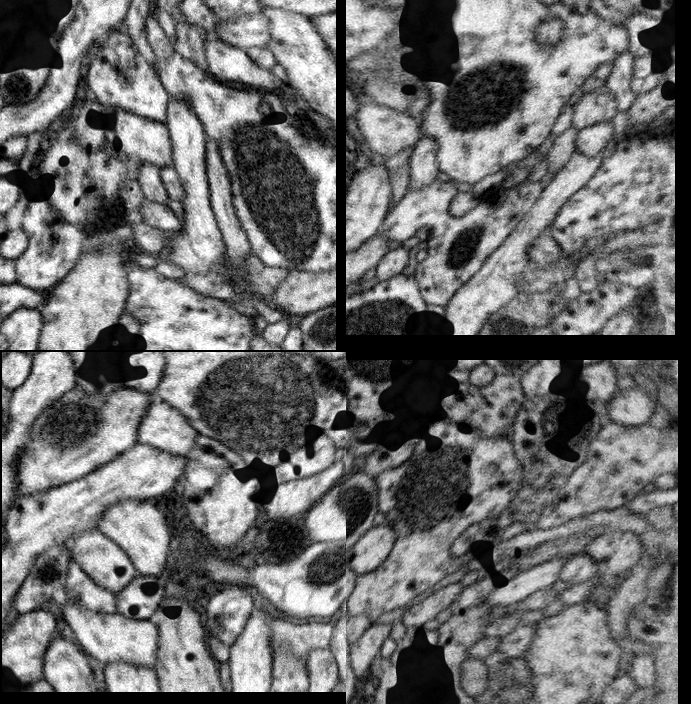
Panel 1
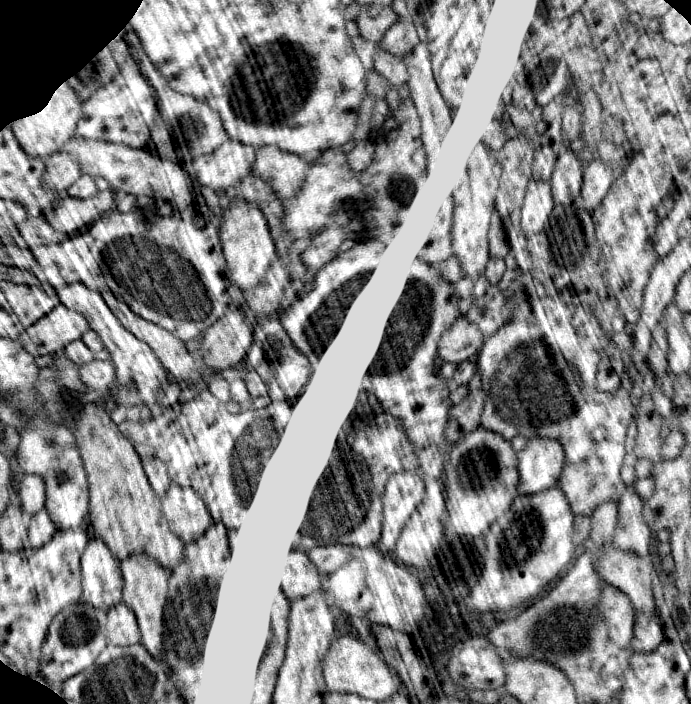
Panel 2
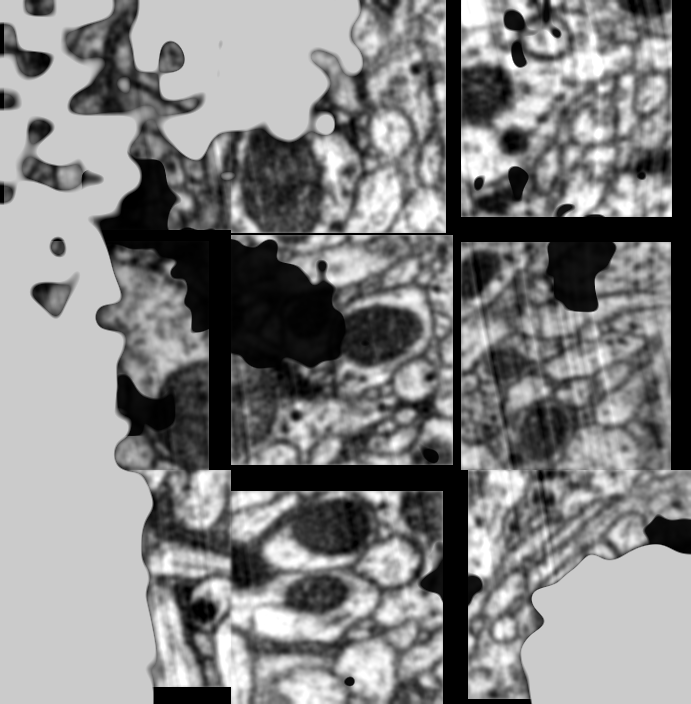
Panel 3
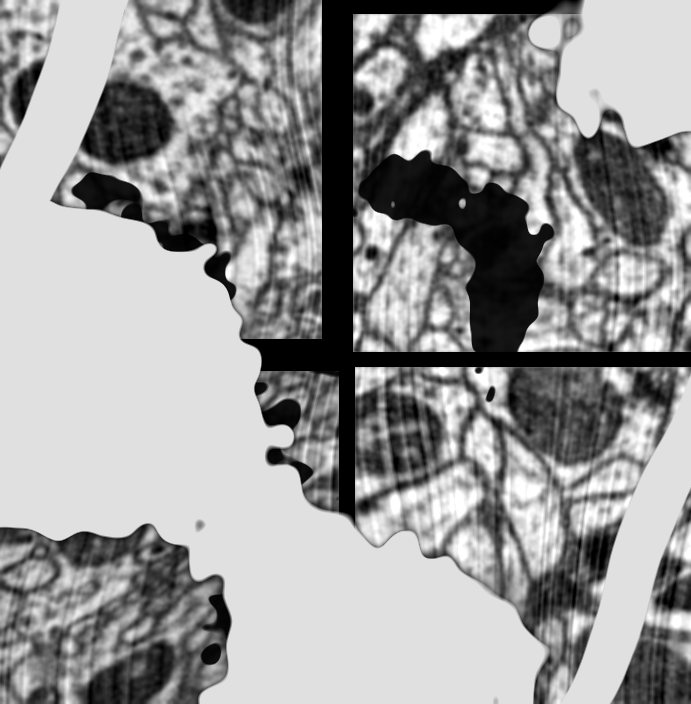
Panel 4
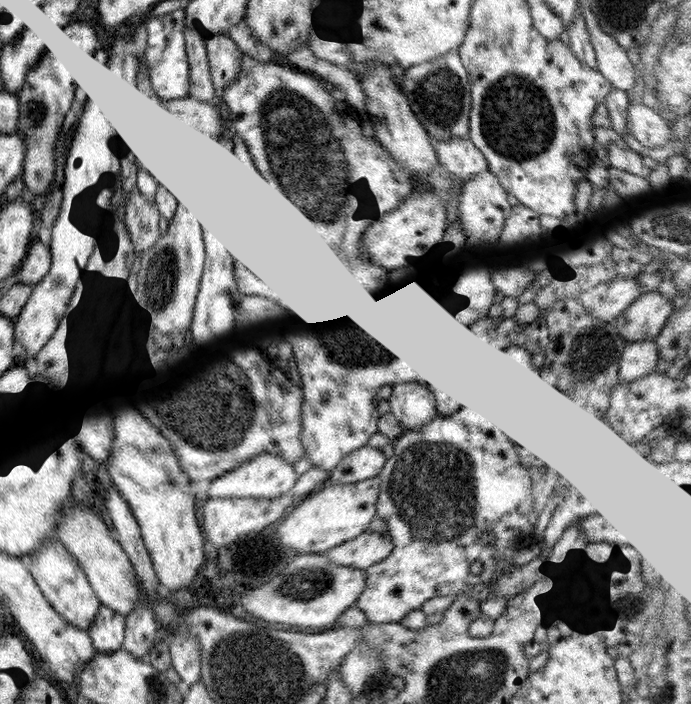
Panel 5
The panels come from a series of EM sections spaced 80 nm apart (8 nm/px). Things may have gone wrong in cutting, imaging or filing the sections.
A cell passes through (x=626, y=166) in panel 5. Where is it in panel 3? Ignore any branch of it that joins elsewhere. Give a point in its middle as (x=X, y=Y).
(x=594, y=125)

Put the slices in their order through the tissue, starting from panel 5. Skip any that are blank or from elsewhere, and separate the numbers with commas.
5, 4, 2, 1, 3

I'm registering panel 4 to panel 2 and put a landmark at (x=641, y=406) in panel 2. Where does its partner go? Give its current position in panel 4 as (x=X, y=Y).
(x=144, y=590)

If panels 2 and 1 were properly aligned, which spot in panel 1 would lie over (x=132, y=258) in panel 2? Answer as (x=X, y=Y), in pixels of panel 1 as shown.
(x=261, y=153)

